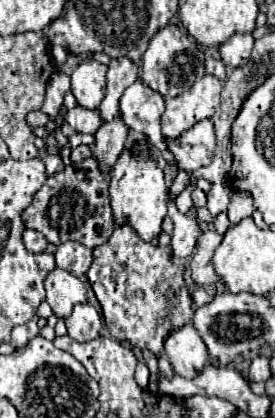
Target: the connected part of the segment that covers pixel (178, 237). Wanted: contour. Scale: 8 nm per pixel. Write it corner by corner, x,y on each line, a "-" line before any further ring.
171,198
167,200
167,214
169,214
169,218
175,224
173,234
171,234
171,250
173,250
173,256
187,258
193,252
193,248
197,244
197,238
201,234
199,222
191,214
181,214

